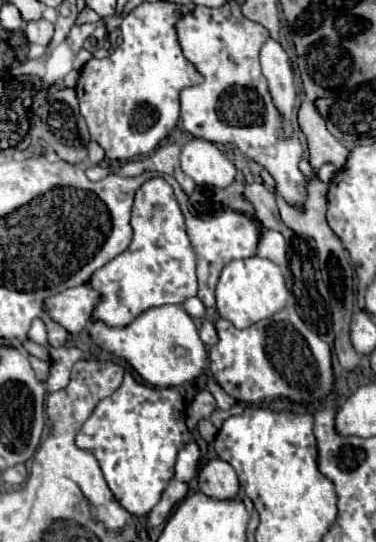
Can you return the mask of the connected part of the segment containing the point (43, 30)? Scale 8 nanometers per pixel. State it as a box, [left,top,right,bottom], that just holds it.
[25,19,53,45]

